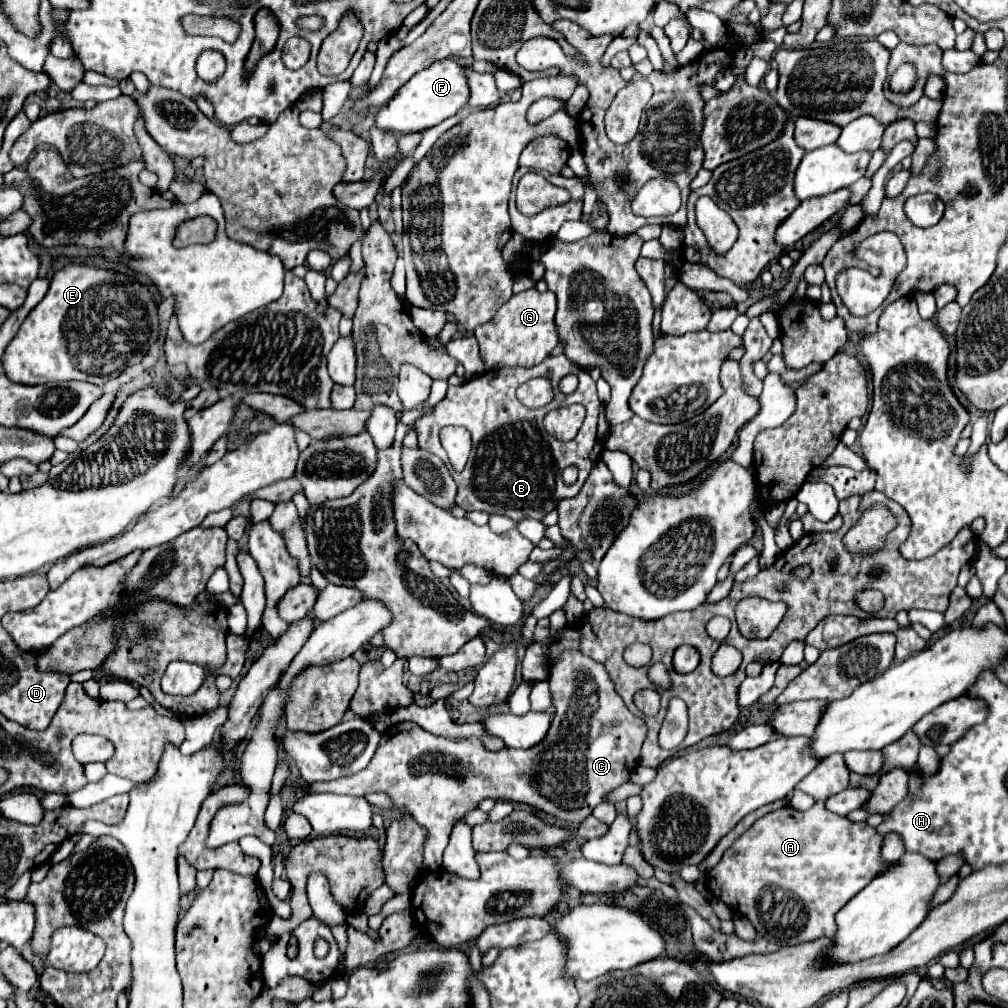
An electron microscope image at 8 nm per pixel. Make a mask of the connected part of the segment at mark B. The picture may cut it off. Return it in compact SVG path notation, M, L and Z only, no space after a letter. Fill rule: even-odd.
M550 355L546 361L534 367L506 367L492 369L484 375L460 385L448 387L446 397L434 407L434 411L416 421L420 447L438 455L446 467L452 471L452 477L458 485L458 507L466 511L484 511L488 515L506 515L514 521L522 519L544 519L546 513L556 509L556 501L566 497L574 497L588 473L600 459L604 451L604 439L608 433L608 423L604 421L604 405L596 395L596 383L592 377L578 365L574 365L566 355ZM536 369L542 371L538 375L550 377L554 385L558 385L566 375L578 377L578 389L572 395L558 395L556 403L582 403L586 407L586 421L580 427L578 435L572 441L558 441L550 437L544 429L544 417L548 407L528 409L516 399L516 387L524 383L524 377L536 377ZM600 415L602 415L602 435L600 435ZM444 425L460 425L466 427L472 435L472 453L462 473L456 473L450 465L446 451L440 445L438 433ZM570 465L578 467L578 481L566 485L562 479L562 471Z

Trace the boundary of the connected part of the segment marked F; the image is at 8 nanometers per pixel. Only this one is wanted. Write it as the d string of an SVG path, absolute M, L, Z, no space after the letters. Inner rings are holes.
M456 59L436 61L428 69L416 73L406 85L398 89L398 93L380 109L376 117L376 125L392 133L424 131L442 123L448 117L454 117L462 107L468 105L468 101L470 101L468 65Z

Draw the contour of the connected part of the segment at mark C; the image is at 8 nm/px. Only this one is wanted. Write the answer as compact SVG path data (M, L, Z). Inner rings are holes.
M566 625L558 637L548 637L540 643L550 663L550 693L552 705L556 707L556 713L554 707L546 709L546 713L554 717L552 727L540 745L532 749L502 749L506 745L502 745L498 737L486 735L480 723L454 723L440 701L430 707L410 705L396 709L390 715L392 723L398 725L392 725L384 733L376 755L364 771L328 783L314 783L310 793L358 797L386 793L396 807L408 809L414 819L428 829L424 869L440 869L444 853L444 869L466 879L480 879L480 867L476 863L476 851L472 849L472 827L466 821L456 821L476 809L482 799L490 797L530 805L554 817L560 825L580 825L592 815L596 805L606 801L610 791L630 781L632 771L638 767L640 749L646 739L644 719L628 711L622 697L616 693L606 667L586 657L580 651L580 641L580 629ZM466 737L478 737L482 743ZM482 745L500 751L488 751Z

